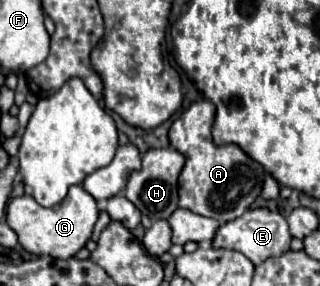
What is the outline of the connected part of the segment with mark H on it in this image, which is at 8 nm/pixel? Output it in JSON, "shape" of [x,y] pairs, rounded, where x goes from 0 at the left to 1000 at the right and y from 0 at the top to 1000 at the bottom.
{"shape":[[[509,514],[509,521],[466,521],[447,542],[447,584],[434,598],[416,598],[403,633],[397,633],[397,668],[391,689],[472,773],[503,773],[528,766],[541,738],[559,724],[559,675],[553,675],[553,619],[572,591],[578,549],[541,521],[541,514]]]}

